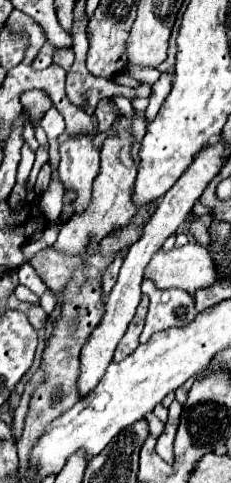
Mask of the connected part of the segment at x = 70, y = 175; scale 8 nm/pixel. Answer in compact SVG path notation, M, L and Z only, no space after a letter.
M91 115L91 119L93 119L93 131L91 133L87 133L87 135L71 135L71 139L61 143L61 147L59 147L59 153L61 153L61 163L59 163L61 183L67 189L77 191L77 199L73 203L75 213L83 211L91 203L91 185L93 185L93 179L99 173L99 147L93 145L93 137L99 131L97 131L97 123L95 123L95 115Z

